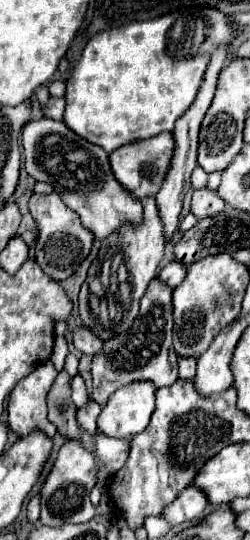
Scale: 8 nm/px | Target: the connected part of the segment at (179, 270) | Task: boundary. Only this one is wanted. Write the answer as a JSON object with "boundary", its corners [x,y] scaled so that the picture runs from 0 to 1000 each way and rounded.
{"boundary":[[[696,481],[672,493],[656,493],[656,500],[640,504],[640,519],[664,522],[680,533],[704,533],[736,519],[736,507],[744,507],[744,493]]]}

